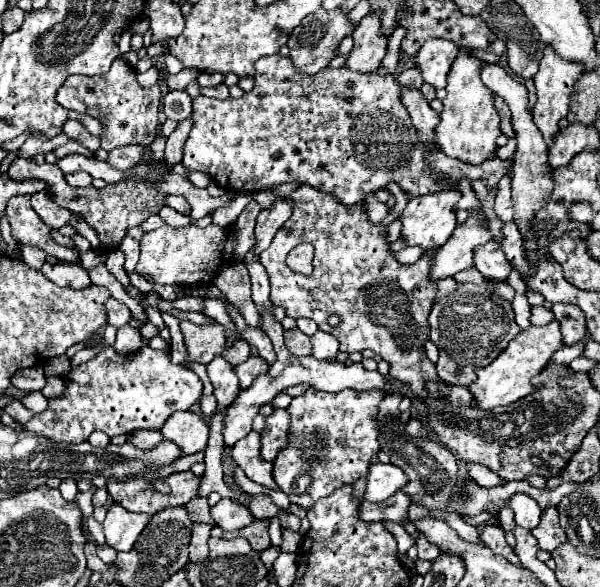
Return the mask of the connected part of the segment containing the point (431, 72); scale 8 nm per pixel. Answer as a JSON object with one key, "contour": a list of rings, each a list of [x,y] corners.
{"contour":[[[444,39],[426,41],[416,55],[416,65],[422,69],[424,81],[436,89],[446,87],[446,77],[458,53],[460,47],[452,45],[452,41],[444,41]]]}

